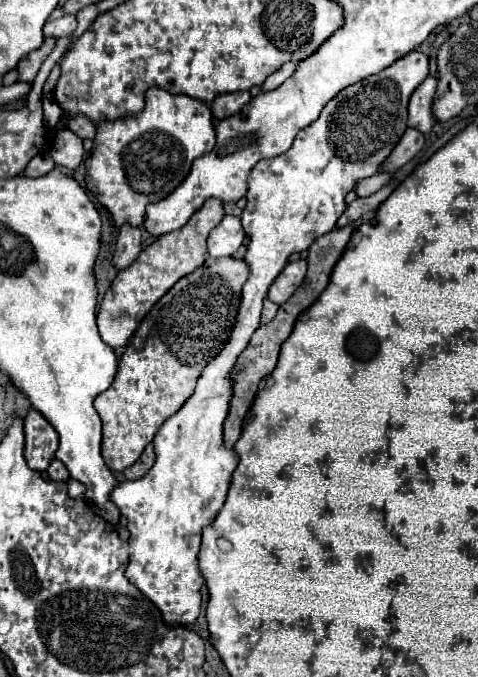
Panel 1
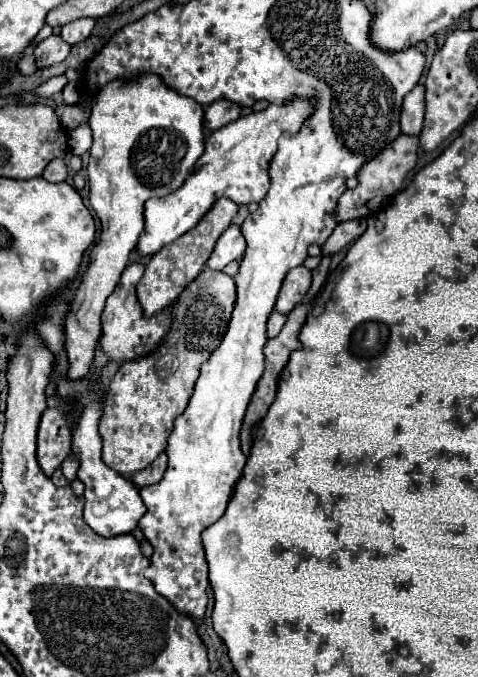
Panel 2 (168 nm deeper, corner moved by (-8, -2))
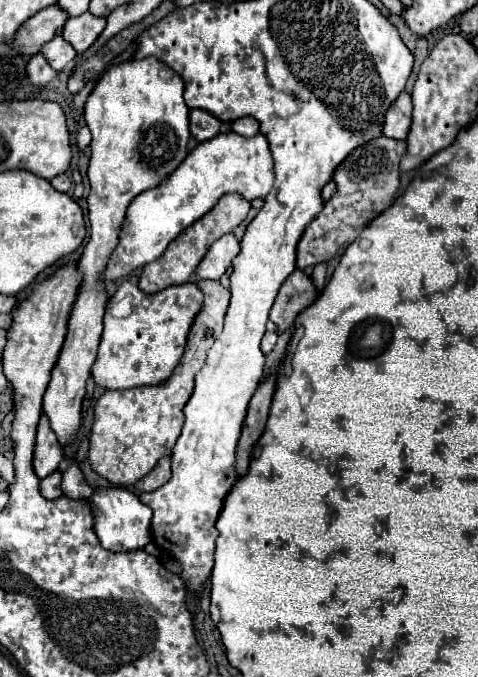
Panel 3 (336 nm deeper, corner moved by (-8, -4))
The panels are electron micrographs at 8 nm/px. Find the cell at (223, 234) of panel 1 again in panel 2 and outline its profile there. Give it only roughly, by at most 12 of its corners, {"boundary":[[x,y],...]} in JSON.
{"boundary":[[231,224],[217,240],[207,266],[223,270],[243,258],[247,242]]}

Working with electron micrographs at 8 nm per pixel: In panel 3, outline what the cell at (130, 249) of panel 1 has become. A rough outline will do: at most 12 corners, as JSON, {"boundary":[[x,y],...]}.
{"boundary":[[129,276],[91,368],[105,390],[157,386],[203,306],[193,280],[153,295]]}

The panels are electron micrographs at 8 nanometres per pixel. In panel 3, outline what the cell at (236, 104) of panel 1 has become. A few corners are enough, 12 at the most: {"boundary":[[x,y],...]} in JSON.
{"boundary":[[189,112],[189,130],[197,142],[217,136],[221,122],[209,112]]}

